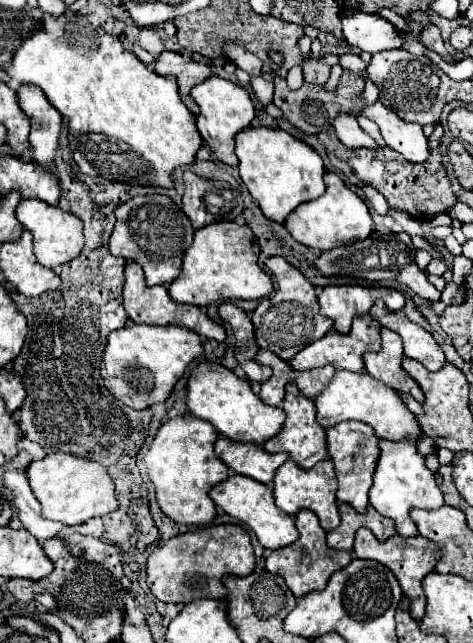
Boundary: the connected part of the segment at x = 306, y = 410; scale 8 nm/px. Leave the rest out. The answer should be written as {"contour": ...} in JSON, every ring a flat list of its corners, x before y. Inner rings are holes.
{"contour":[[288,384,286,386,286,398,282,402,282,408,286,412,286,422,284,422,284,428,274,436,270,438,264,448,268,452,288,452,292,456,292,460,302,466,302,468,314,468,316,462,320,460,328,460,328,450,326,450,326,434,324,434,324,428,316,422,316,406,310,398,302,396,300,390,296,388,296,384]]}

